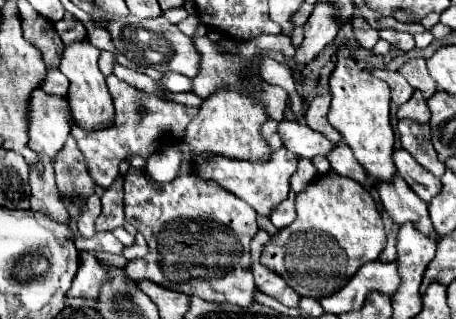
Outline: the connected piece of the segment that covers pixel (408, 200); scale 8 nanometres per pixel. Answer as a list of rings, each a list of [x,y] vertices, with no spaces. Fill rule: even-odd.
[[[396,175],[390,183],[376,183],[376,189],[380,193],[384,209],[398,225],[412,221],[418,231],[436,239],[436,233],[428,217],[428,205],[422,199],[418,199],[418,195],[410,191],[410,187],[406,187],[406,181],[402,181]]]

